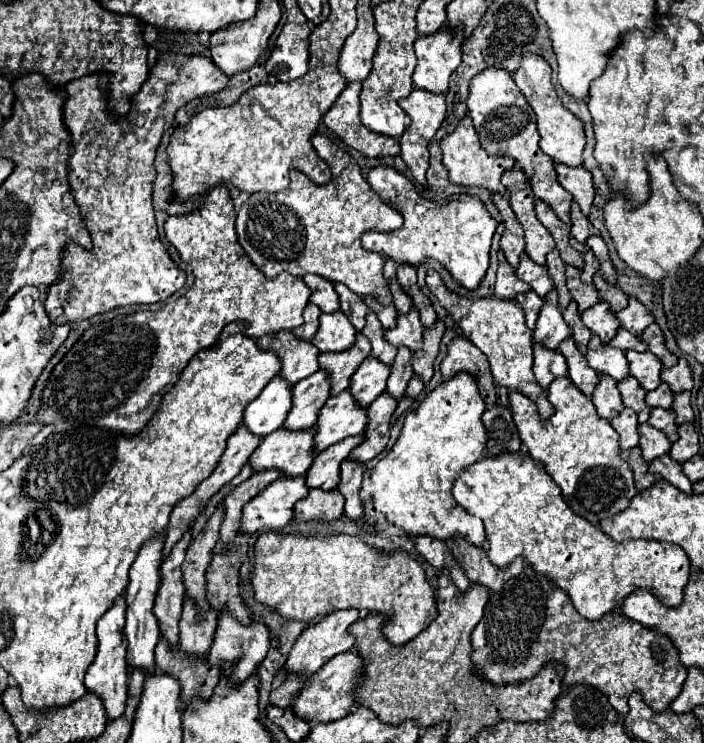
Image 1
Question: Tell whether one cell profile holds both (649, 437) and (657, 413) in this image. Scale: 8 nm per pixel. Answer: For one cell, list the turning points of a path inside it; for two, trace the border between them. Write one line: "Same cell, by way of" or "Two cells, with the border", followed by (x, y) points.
Two cells, with the border (647, 423), (650, 424), (650, 426), (657, 428), (659, 431), (662, 431), (668, 437), (668, 440), (670, 440), (670, 442), (672, 443)

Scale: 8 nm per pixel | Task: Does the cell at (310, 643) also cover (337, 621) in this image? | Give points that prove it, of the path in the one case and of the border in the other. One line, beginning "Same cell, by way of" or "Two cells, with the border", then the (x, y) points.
Same cell, by way of (328, 629)

